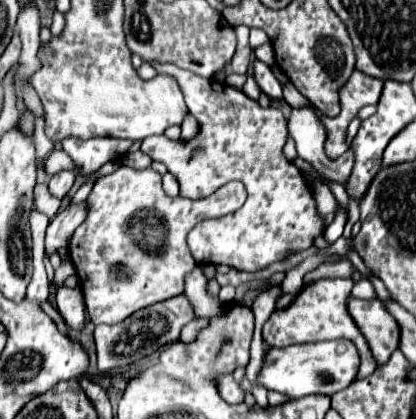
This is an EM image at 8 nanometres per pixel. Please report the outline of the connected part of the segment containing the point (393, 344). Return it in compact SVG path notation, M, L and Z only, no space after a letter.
M349 298L347 310L359 326L359 330L363 332L363 336L367 338L377 364L385 364L389 356L399 348L399 324L395 324L395 318L387 312L385 304L379 302L379 298Z

